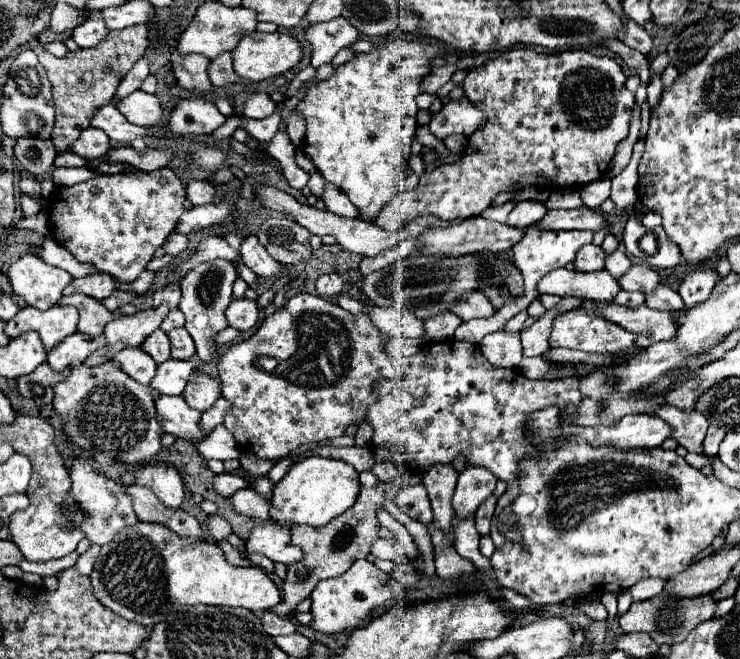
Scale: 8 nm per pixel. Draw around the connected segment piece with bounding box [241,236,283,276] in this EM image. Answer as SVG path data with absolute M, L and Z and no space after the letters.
M247 236L241 242L241 256L243 256L245 266L251 268L257 276L279 276L283 270L279 262L269 258L267 250L263 250L257 236Z

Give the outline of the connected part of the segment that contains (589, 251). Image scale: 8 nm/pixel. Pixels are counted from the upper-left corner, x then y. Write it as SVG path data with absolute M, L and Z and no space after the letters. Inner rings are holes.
M587 244L581 246L577 256L575 256L575 270L581 272L595 272L595 270L603 270L605 268L605 252L599 246Z

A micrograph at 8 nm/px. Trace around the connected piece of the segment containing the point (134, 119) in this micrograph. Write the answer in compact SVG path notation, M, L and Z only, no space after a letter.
M137 90L125 98L119 98L115 108L135 126L157 126L165 122L161 100L155 94Z

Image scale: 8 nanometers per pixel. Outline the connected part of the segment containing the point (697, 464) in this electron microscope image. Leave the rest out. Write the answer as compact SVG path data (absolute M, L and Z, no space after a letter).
M688 452L684 458L690 466L697 469L700 469L701 467L706 465L710 465L711 462L715 460L714 456L705 456L694 452Z

